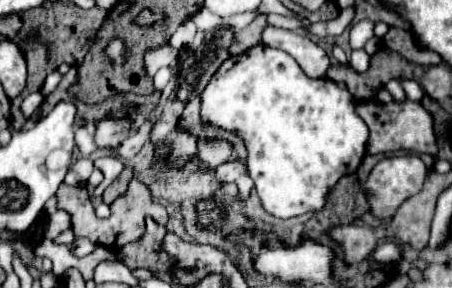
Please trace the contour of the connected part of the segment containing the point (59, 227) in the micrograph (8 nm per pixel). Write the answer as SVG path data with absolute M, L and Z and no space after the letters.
M57 210L55 214L51 214L47 218L47 224L45 224L45 236L47 238L55 238L59 232L71 228L71 220L69 220L69 214L63 212L63 210Z

